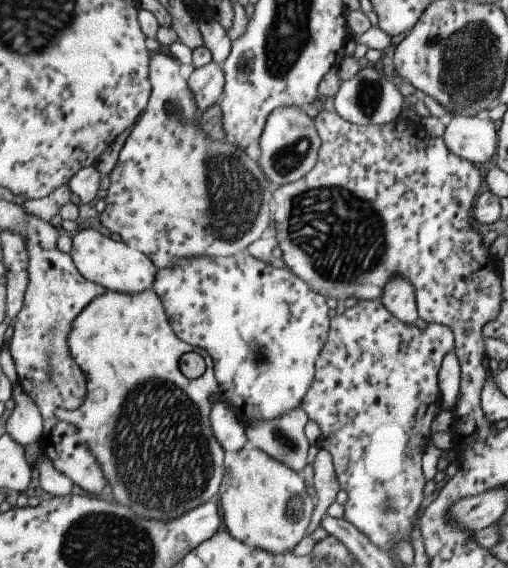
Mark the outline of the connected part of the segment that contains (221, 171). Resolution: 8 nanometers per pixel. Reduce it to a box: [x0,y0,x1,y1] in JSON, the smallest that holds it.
[98,49,270,269]

